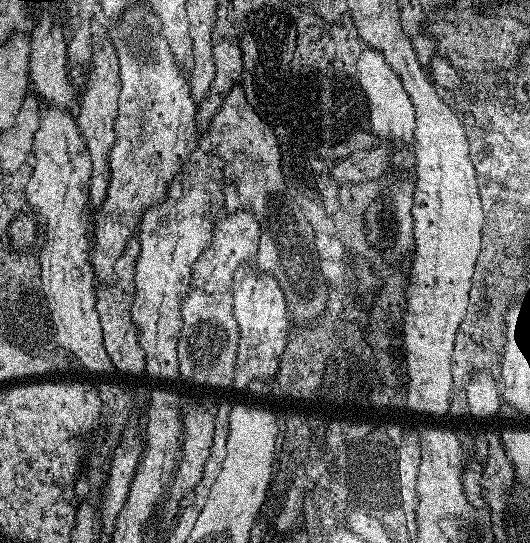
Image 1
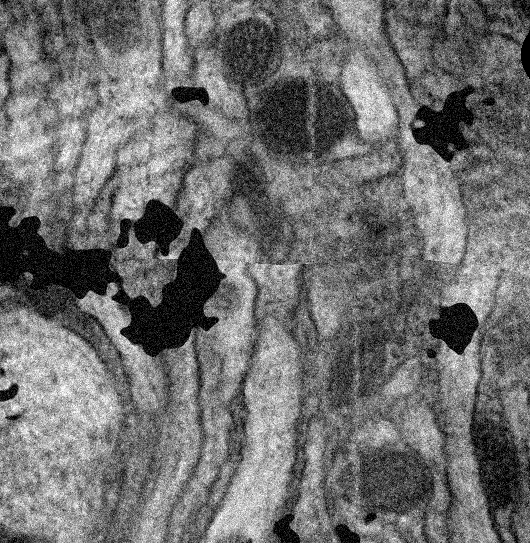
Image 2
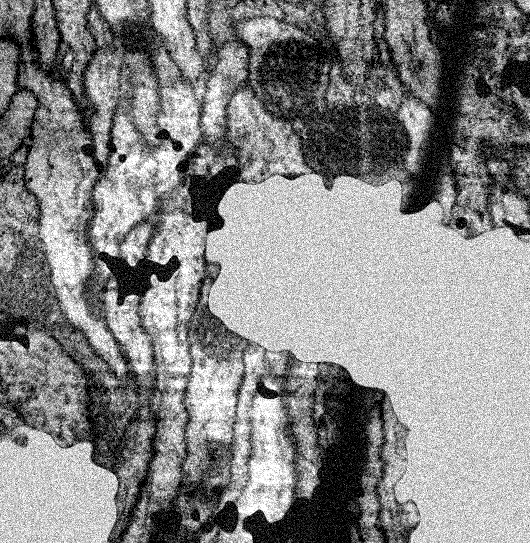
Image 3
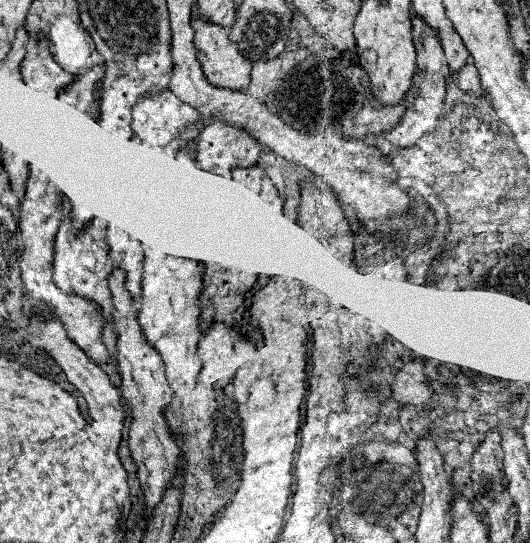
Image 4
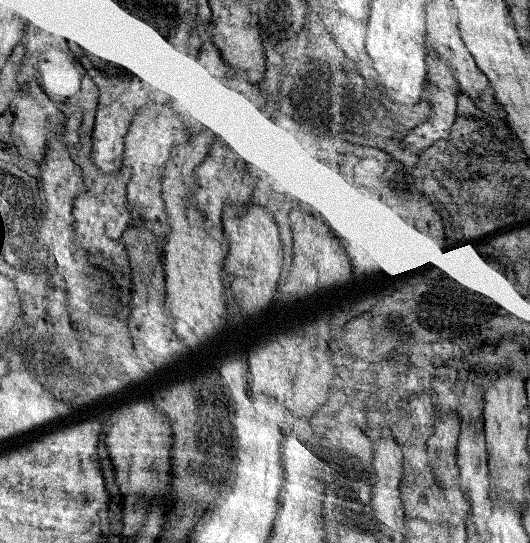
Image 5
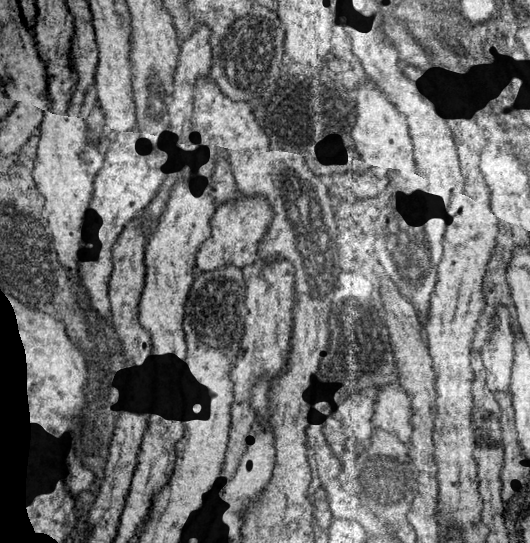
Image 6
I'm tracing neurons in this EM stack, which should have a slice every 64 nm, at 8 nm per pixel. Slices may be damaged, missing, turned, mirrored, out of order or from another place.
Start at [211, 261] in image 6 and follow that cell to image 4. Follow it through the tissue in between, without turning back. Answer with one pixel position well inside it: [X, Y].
[224, 146]

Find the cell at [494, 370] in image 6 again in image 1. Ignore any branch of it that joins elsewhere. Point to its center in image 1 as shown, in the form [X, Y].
[483, 397]

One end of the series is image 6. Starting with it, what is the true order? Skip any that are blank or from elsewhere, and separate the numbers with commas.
6, 3, 1, 2, 4, 5

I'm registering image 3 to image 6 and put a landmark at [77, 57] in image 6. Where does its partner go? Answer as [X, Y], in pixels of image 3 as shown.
[101, 80]

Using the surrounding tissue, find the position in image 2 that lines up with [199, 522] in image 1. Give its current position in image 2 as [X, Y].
[214, 520]

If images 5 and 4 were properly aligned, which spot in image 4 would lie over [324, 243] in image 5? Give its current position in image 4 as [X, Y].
[328, 199]

